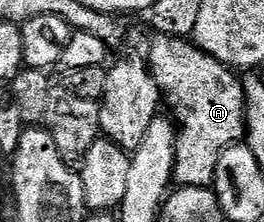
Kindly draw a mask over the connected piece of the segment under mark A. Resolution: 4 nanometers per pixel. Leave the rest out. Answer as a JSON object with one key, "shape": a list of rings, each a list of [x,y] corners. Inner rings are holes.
{"shape":[[[164,34],[152,39],[151,51],[146,51],[145,57],[162,101],[166,109],[167,106],[171,109],[169,117],[175,126],[174,185],[179,188],[210,187],[215,181],[221,152],[242,143],[245,138],[240,75],[232,67],[224,66],[204,53],[194,41]]]}

